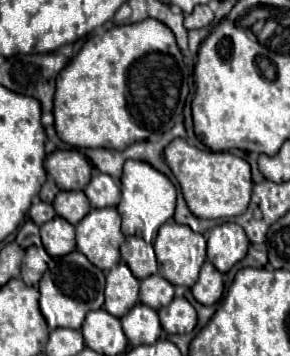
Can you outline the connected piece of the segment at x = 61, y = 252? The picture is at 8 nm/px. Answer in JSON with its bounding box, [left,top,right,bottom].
[41,216,75,256]

